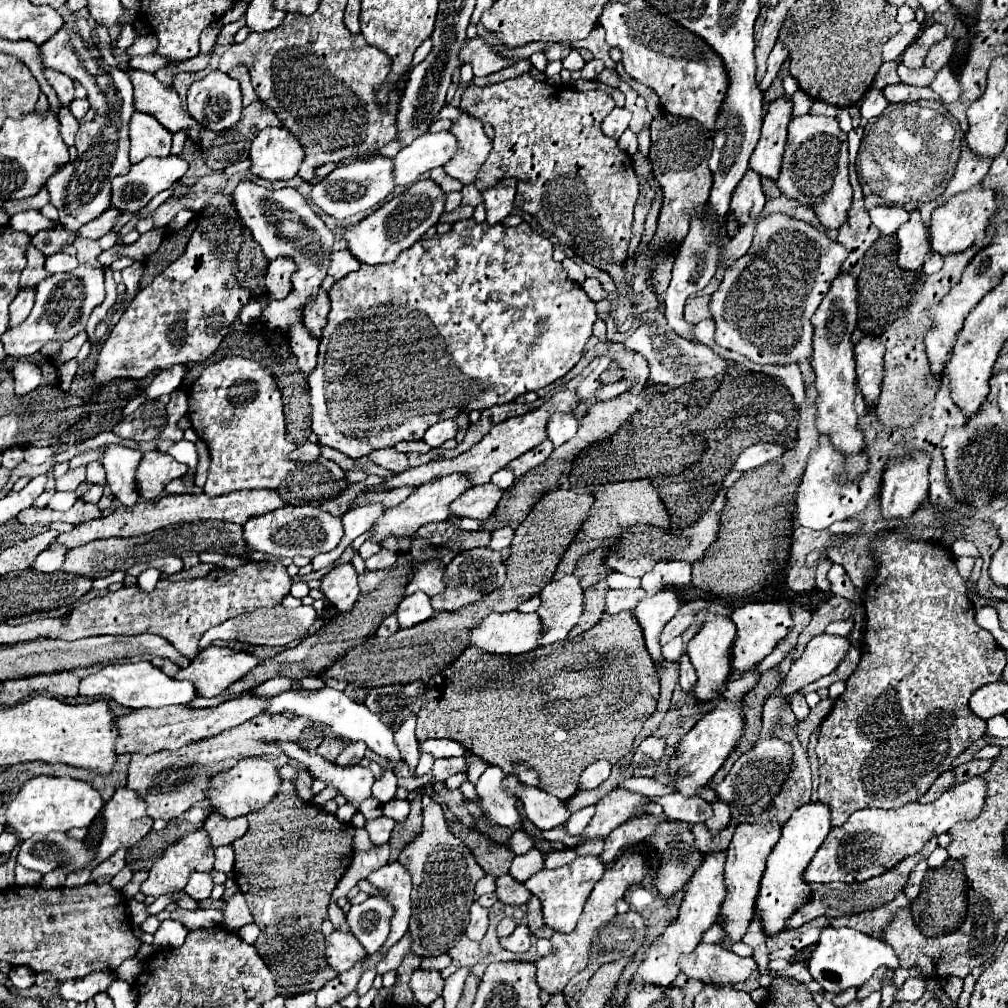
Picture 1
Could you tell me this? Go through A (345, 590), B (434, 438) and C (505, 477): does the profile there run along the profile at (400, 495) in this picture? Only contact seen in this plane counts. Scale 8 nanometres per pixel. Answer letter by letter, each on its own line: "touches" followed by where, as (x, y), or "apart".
A: apart
B: apart
C: apart

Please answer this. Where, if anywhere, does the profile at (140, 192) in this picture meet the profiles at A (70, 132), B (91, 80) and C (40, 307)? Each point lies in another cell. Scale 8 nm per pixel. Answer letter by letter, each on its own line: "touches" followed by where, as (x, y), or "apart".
A: apart
B: touches (111, 182)
C: apart

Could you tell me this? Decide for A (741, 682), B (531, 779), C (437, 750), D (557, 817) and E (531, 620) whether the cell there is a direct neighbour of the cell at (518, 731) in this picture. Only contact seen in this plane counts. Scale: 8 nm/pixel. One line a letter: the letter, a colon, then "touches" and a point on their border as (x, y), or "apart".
A: apart
B: touches (532, 768)
C: touches (446, 738)
D: touches (552, 795)
E: touches (502, 654)

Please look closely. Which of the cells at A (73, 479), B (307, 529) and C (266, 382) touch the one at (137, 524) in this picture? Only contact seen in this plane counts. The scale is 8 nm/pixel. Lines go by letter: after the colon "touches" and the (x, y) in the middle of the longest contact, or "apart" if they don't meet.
A: apart
B: touches (264, 513)
C: touches (238, 490)

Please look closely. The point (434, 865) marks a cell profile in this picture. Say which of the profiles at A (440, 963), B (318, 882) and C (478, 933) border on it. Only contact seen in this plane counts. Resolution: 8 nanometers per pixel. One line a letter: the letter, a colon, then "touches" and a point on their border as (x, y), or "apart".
A: touches (433, 956)
B: apart
C: touches (468, 917)

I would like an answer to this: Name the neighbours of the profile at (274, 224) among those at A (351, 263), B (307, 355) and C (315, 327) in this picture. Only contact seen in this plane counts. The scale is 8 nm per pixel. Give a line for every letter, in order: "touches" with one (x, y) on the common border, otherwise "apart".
A: touches (326, 269)
B: touches (293, 327)
C: touches (308, 304)

